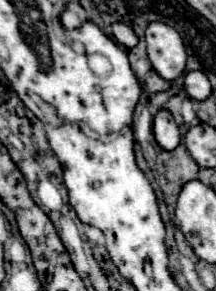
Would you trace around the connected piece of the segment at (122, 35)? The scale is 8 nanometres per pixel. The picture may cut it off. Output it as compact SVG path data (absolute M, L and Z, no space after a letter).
M116 22L116 24L112 26L112 34L114 34L114 38L116 38L120 44L124 44L126 48L134 48L134 46L138 44L138 36L134 34L134 30L132 30L130 26L122 24L122 22Z

